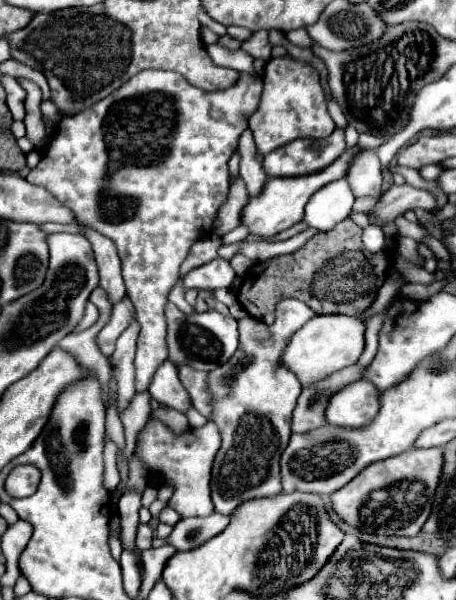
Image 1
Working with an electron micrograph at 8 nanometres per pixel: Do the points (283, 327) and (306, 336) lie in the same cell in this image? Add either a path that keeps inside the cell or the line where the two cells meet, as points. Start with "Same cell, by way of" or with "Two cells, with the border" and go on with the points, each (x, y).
Two cells, with the border (302, 389), (299, 378), (282, 364), (280, 356), (283, 349), (288, 345), (291, 335), (303, 327), (305, 323), (315, 318), (316, 314)

